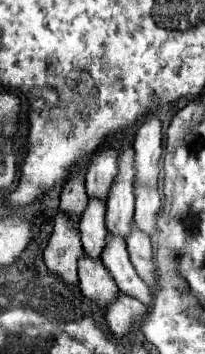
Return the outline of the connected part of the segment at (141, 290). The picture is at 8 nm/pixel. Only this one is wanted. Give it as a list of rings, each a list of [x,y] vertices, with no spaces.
[[[107,236],[107,246],[103,250],[101,262],[105,262],[105,268],[109,270],[109,274],[113,274],[113,280],[117,282],[119,292],[129,294],[133,298],[137,298],[141,304],[149,306],[153,300],[153,292],[151,288],[137,276],[129,254],[127,254],[127,246],[123,242],[123,238],[117,236]]]

